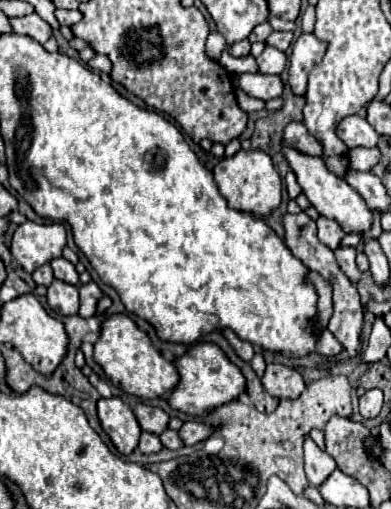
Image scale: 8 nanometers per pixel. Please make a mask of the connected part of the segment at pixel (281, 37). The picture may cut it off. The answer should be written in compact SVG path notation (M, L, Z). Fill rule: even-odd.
M273 32L267 40L265 40L265 44L267 46L275 46L275 48L279 48L279 50L287 50L289 46L291 46L291 40L293 40L293 34L291 32Z

